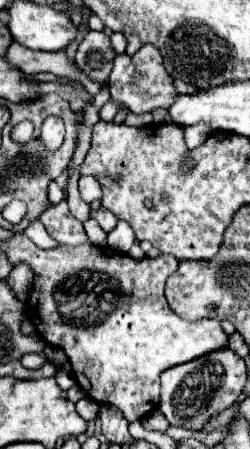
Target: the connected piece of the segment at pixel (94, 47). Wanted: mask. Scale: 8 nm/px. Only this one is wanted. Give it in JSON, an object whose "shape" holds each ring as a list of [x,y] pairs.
{"shape":[[[89,29],[85,39],[81,41],[81,45],[77,49],[75,63],[91,79],[105,83],[109,73],[111,73],[111,67],[113,67],[113,57],[115,57],[115,51],[111,49],[109,37],[103,31]]]}

